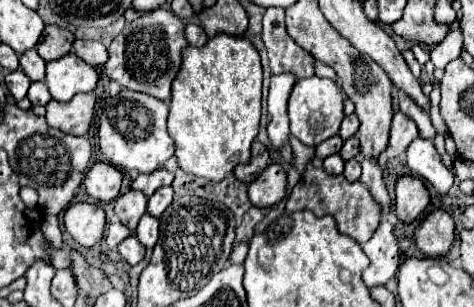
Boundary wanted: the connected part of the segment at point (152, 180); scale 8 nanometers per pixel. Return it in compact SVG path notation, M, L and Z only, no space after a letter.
M161 167L161 169L157 169L157 171L149 173L149 175L139 175L139 177L133 181L131 187L137 189L137 191L141 191L141 193L145 193L145 195L149 197L149 195L153 195L153 191L157 191L159 187L171 185L171 181L173 181L173 173L169 173L165 167Z

